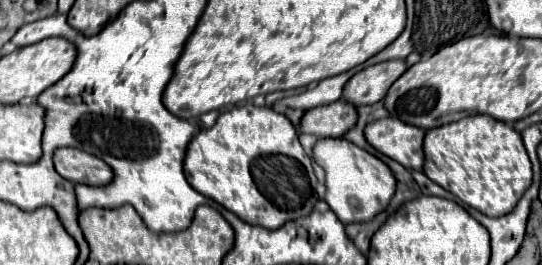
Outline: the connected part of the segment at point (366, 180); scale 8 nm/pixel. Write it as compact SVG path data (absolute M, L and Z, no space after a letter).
M343 137L319 139L313 147L313 161L319 163L325 171L325 201L343 223L373 219L389 205L389 199L395 193L393 171L375 155L349 143Z

